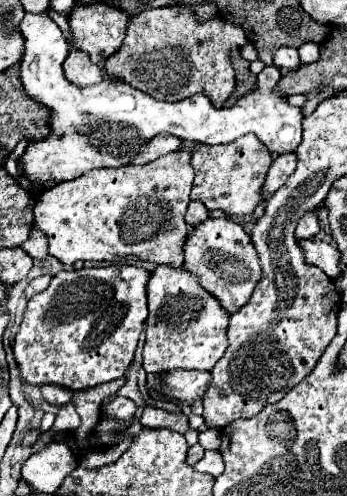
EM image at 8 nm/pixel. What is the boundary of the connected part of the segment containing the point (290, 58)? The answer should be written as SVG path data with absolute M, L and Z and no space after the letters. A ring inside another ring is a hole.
M278 48L274 52L274 62L276 68L286 68L286 70L298 70L300 66L300 58L298 58L298 50L296 48Z

